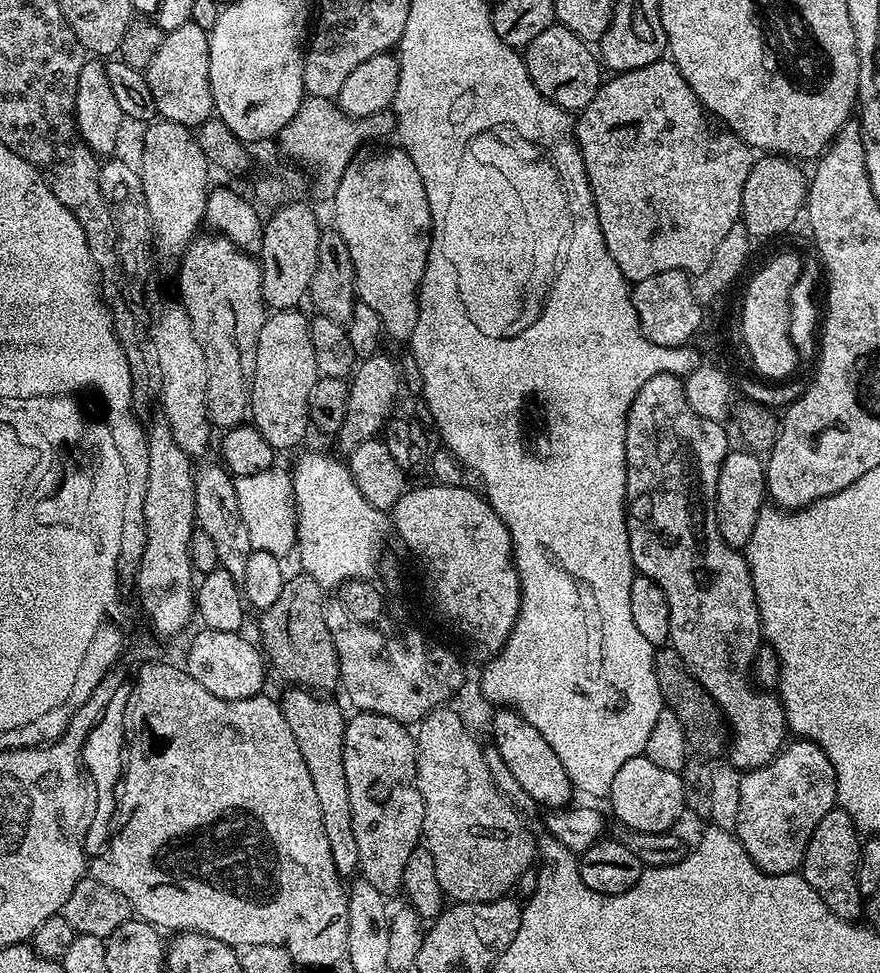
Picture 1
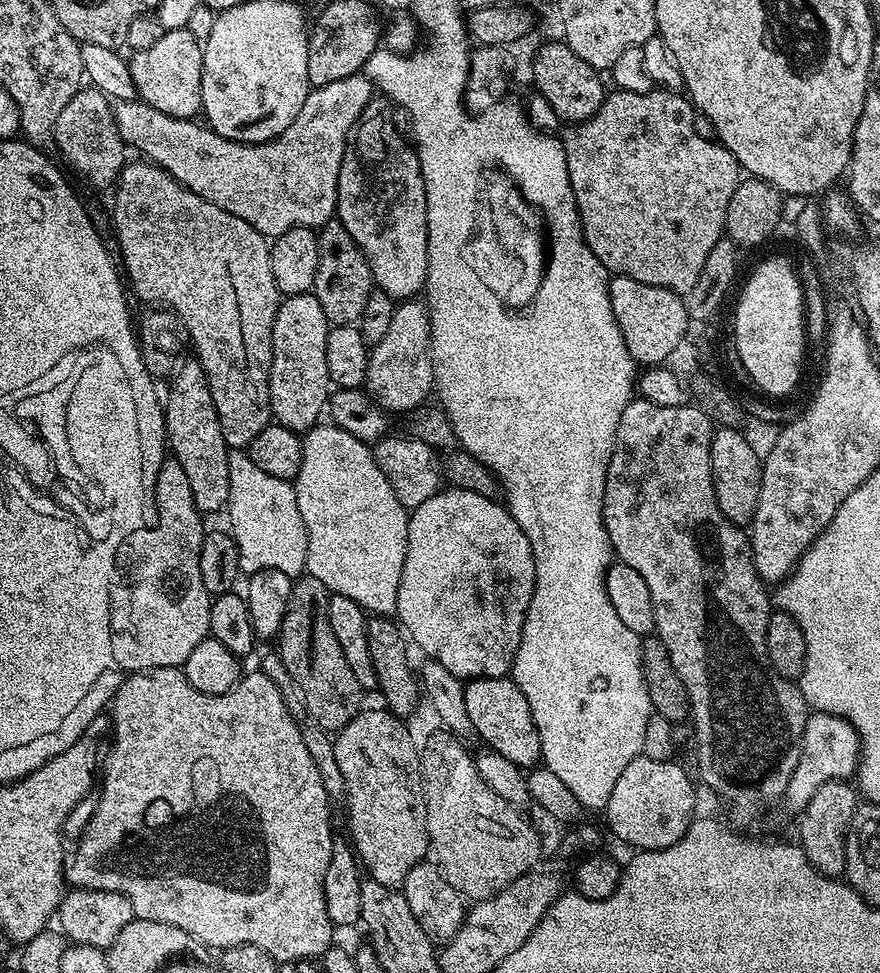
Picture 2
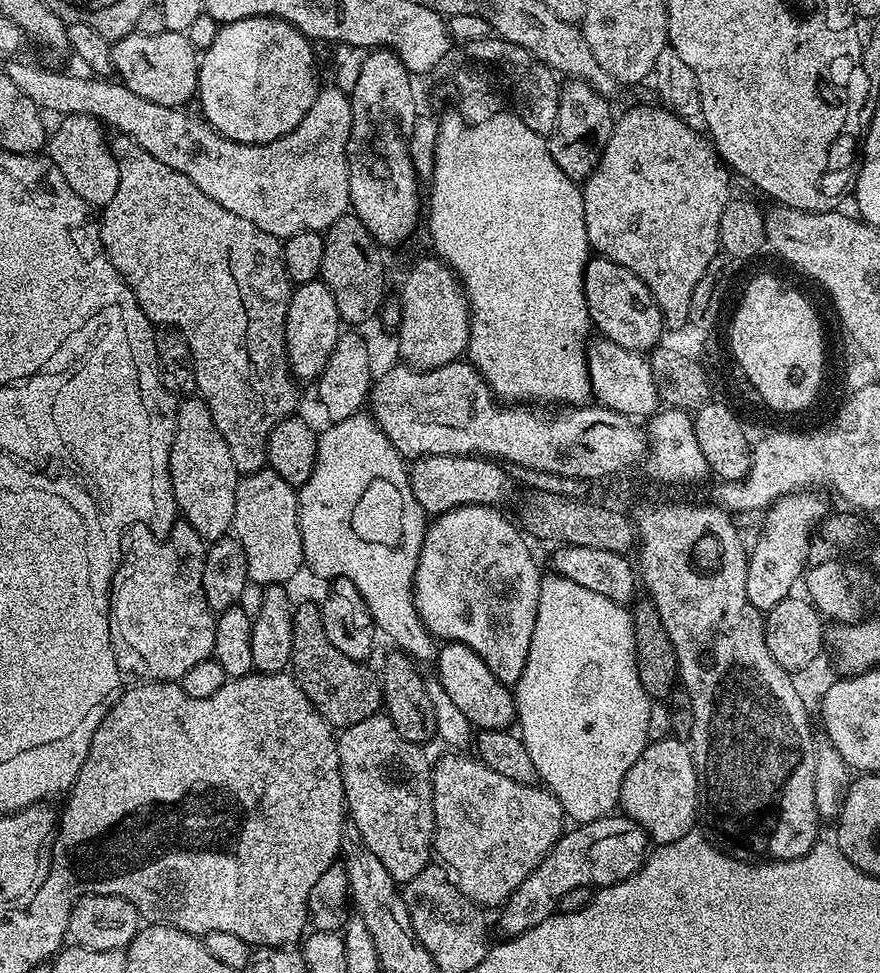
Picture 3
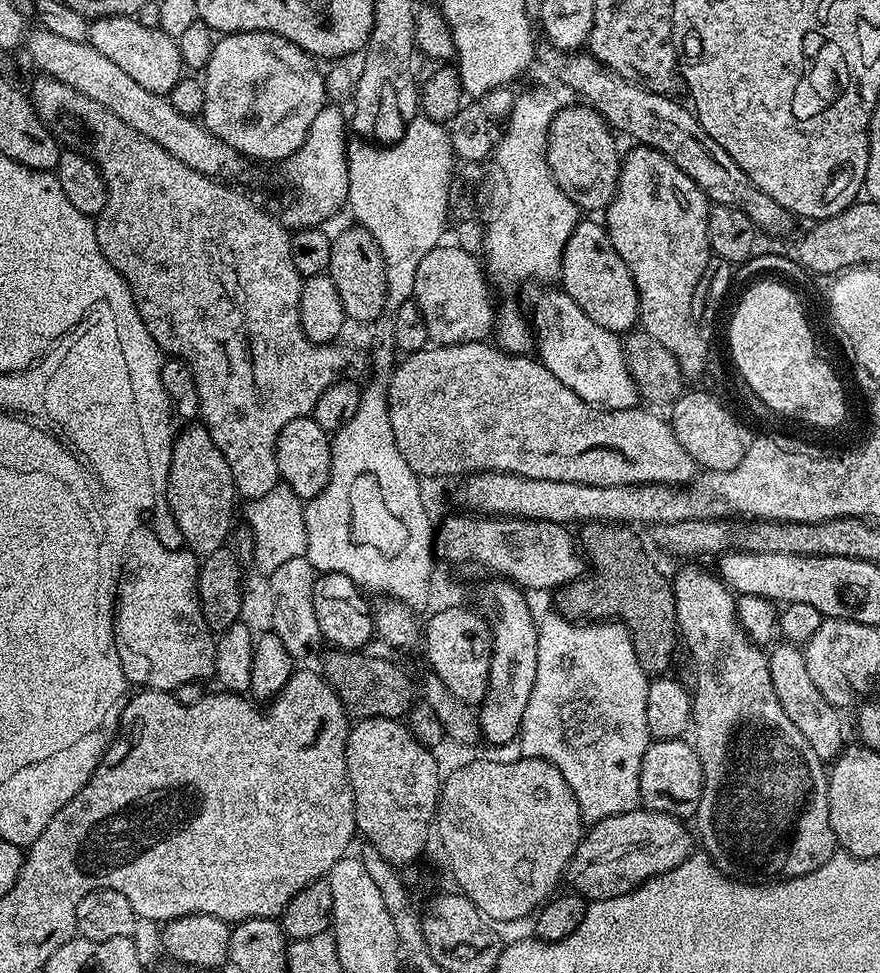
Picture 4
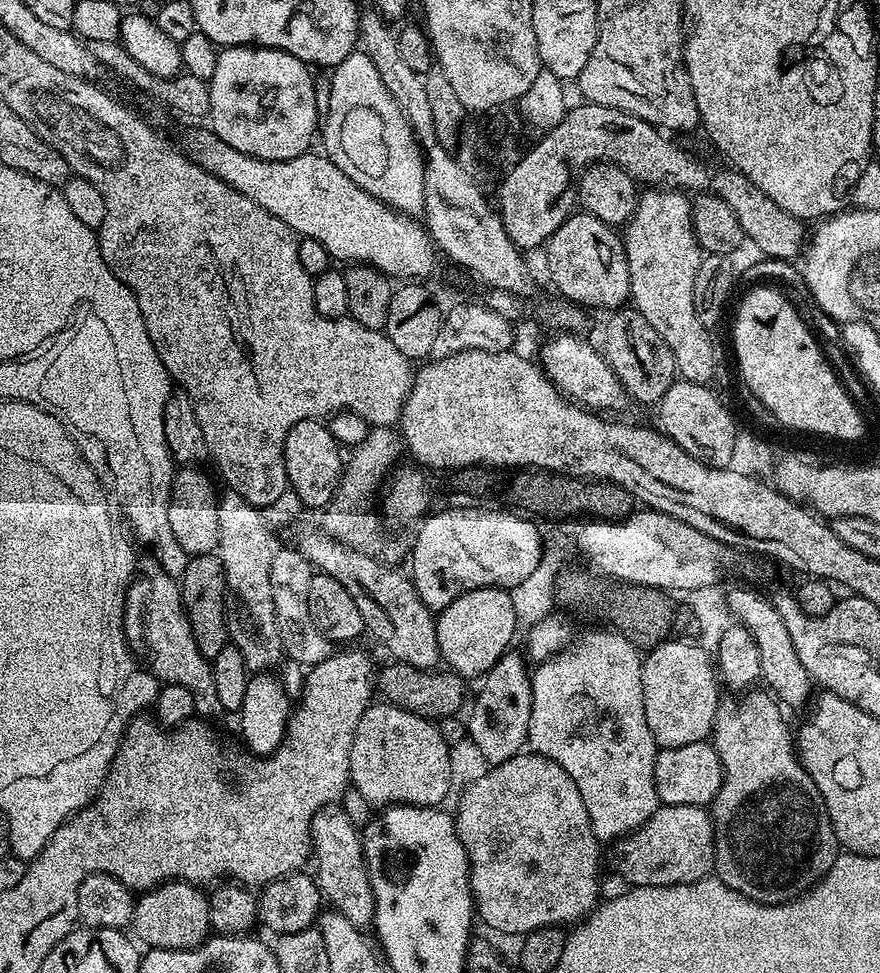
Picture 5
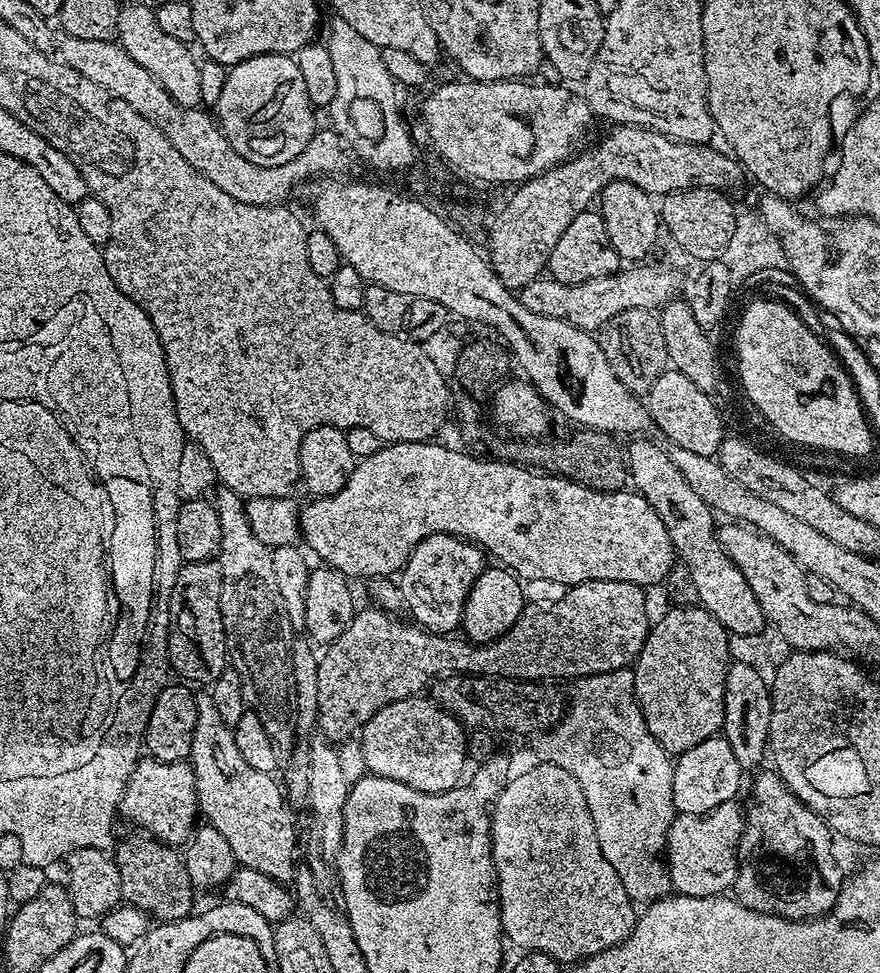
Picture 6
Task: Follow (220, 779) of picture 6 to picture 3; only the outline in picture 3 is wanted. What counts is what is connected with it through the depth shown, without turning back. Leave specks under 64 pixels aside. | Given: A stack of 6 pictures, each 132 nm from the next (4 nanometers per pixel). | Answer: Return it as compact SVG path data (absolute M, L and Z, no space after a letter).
M183 518L177 519L176 525L165 536L166 545L160 549L160 556L154 558L148 579L142 576L134 580L124 580L120 584L120 592L116 592L116 604L112 605L112 624L110 638L116 636L114 658L125 677L131 672L141 676L149 676L153 682L178 682L190 666L198 666L198 662L209 659L214 650L214 626L216 616L206 602L206 594L202 590L202 566L206 542Z

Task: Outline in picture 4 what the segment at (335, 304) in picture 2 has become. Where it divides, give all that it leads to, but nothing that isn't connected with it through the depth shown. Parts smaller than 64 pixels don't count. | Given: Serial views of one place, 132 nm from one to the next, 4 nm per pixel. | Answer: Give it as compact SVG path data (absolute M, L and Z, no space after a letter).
M351 226L332 236L330 250L330 266L327 275L338 290L338 298L342 298L342 310L349 321L356 320L357 325L370 324L378 319L386 308L386 266L382 262L382 250L378 250L378 242L364 228Z

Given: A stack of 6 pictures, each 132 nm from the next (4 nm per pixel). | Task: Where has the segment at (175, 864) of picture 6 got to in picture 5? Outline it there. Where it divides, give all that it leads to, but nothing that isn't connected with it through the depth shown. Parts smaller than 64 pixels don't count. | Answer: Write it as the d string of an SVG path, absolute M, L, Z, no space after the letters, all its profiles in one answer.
M169 880L166 884L157 884L135 897L130 928L136 931L135 939L145 940L148 948L199 948L210 936L208 897L197 885L187 884L185 880Z

